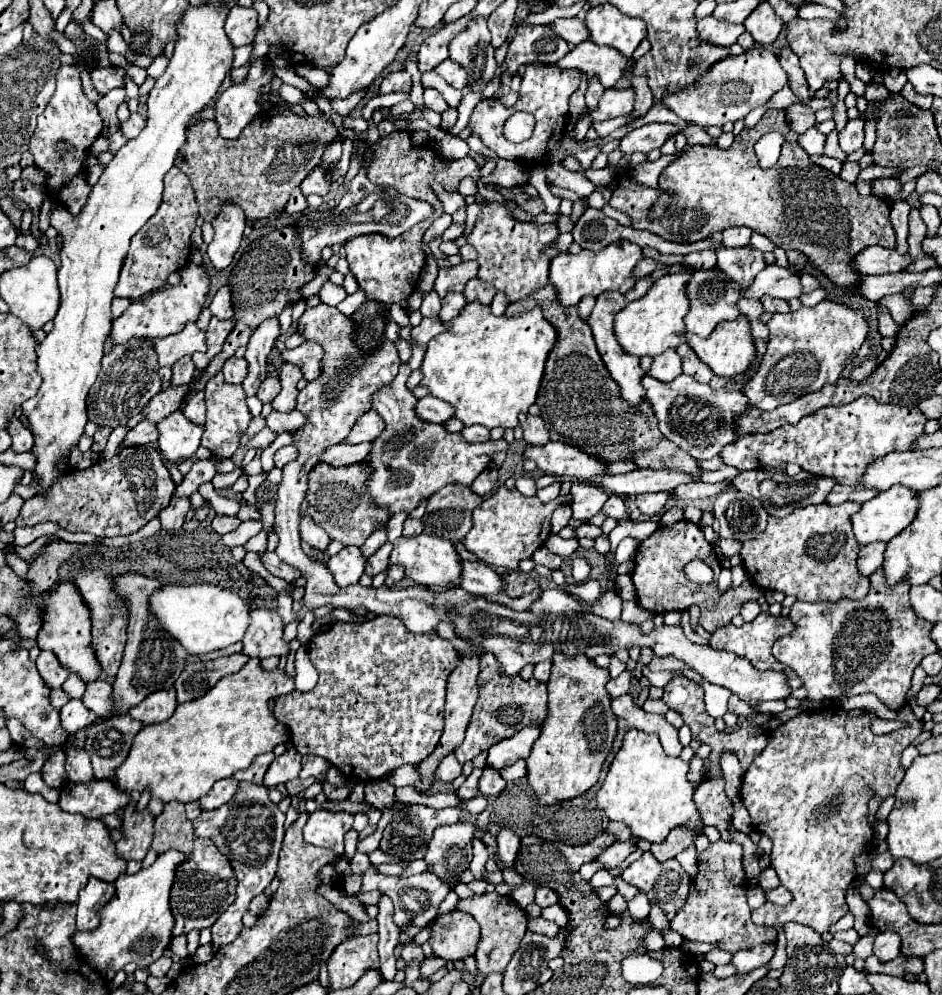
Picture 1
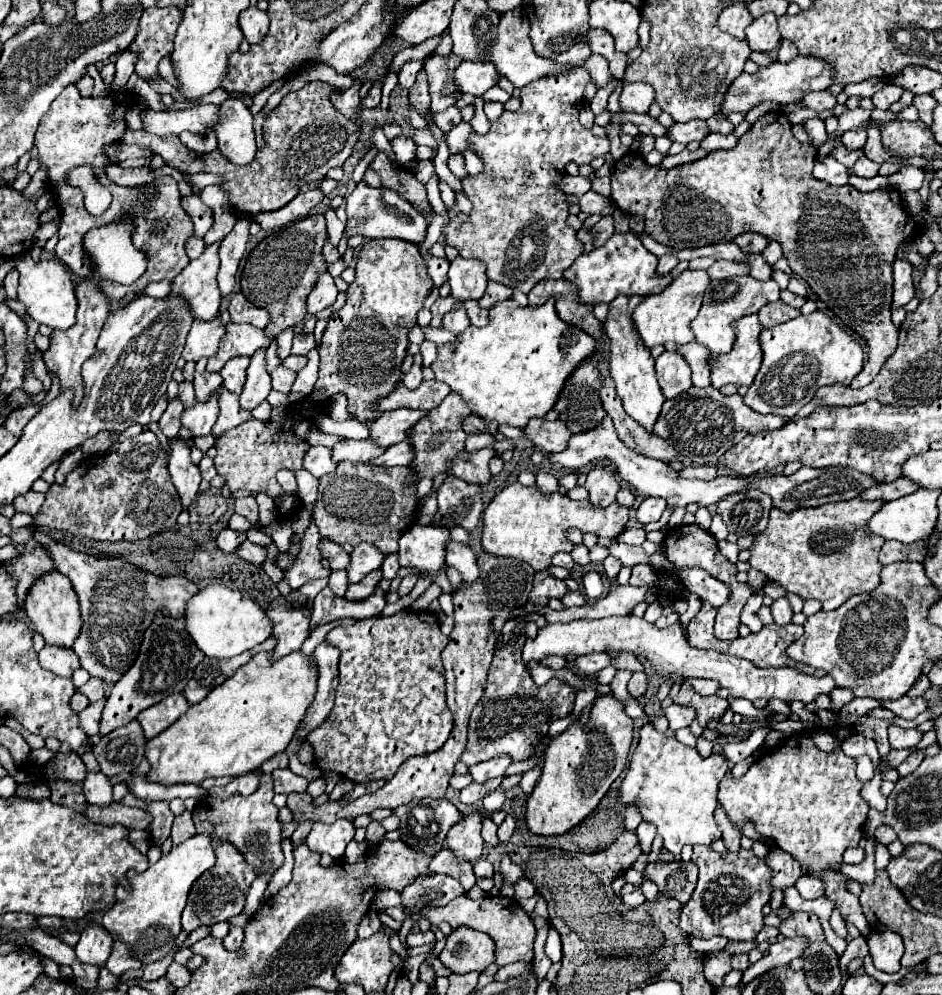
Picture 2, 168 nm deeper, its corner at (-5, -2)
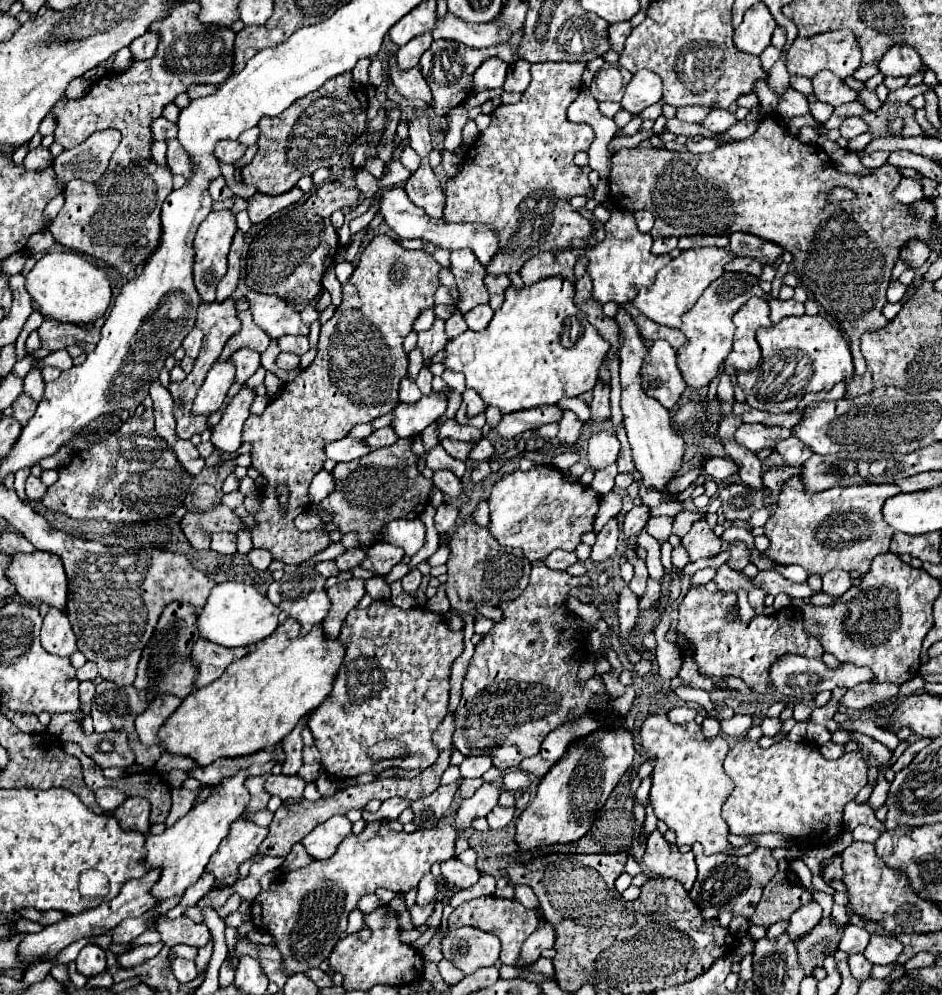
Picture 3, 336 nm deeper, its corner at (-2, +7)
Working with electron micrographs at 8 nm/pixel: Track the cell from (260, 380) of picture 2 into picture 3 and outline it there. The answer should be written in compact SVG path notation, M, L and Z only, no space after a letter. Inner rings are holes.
M244 387L224 409L220 423L212 427L210 441L216 449L220 449L228 455L238 451L238 447L242 445L242 425L244 425L244 419L248 419L248 415L250 415L248 407L250 407L252 399L254 399L252 389Z

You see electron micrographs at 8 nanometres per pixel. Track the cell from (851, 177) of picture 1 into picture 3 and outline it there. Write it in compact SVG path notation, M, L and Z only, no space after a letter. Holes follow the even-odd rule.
M876 151L876 153L870 153L870 155L864 155L862 157L862 165L868 167L868 169L876 169L876 167L882 167L886 161L888 161L888 151Z

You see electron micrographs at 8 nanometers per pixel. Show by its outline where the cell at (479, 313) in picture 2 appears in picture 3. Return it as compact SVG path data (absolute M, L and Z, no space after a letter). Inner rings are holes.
M476 305L472 311L468 311L464 315L464 319L466 319L470 331L482 331L488 327L492 315L494 315L494 311L490 305Z

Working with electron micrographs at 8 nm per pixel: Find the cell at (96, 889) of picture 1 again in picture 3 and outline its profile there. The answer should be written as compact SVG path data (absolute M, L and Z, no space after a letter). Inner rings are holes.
M88 943L80 951L80 955L76 957L74 963L76 963L78 973L82 973L86 979L90 979L94 975L100 975L106 969L106 953L102 947Z

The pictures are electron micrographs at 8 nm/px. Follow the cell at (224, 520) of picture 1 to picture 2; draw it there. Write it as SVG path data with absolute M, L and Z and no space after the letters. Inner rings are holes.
M223 528L219 534L217 534L217 546L223 550L223 552L235 552L235 548L247 538L247 532L237 532L237 530L231 530L231 528Z

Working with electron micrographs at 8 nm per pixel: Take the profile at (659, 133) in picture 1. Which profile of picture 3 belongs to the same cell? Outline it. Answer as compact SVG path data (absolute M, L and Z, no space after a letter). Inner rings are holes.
M712 109L708 113L708 117L702 121L704 127L708 127L714 133L724 133L726 129L730 129L732 125L736 125L738 119L734 113L730 113L728 109Z

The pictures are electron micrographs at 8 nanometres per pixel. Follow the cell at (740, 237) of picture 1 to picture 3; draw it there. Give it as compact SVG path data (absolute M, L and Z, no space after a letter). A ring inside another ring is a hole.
M734 233L730 237L730 251L736 257L752 257L752 259L758 259L766 265L774 263L784 253L782 247L778 247L766 239L748 235L748 233Z

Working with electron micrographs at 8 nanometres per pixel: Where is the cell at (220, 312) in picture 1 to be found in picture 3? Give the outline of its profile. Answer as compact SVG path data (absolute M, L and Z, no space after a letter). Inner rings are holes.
M250 291L246 295L250 301L250 311L254 313L254 323L262 327L272 339L282 335L308 335L310 325L302 323L300 313L292 303L278 299L278 295L262 295Z

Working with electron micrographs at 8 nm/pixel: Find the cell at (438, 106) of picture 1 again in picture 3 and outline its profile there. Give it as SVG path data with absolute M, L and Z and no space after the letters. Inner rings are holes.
M516 31L516 35L512 35L508 39L508 43L502 43L502 45L496 45L496 47L490 47L490 49L472 49L472 47L466 47L462 43L442 41L442 39L434 41L430 51L426 51L420 59L422 75L424 75L424 79L426 79L426 83L432 91L432 101L426 107L432 109L438 117L444 117L452 107L462 105L464 99L472 93L472 75L474 75L474 71L490 57L498 57L508 65L518 61L520 39L522 39L522 31Z

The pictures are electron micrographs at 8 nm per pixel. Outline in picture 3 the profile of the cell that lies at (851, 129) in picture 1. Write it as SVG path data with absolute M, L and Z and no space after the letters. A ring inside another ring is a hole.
M846 117L840 125L840 133L844 139L852 139L864 131L868 131L868 125L860 117Z

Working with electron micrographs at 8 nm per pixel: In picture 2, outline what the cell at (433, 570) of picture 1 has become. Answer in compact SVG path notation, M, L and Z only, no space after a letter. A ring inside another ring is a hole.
M411 526L409 532L399 538L399 564L407 568L415 568L421 574L439 574L445 568L445 544L449 540L449 530L441 526Z

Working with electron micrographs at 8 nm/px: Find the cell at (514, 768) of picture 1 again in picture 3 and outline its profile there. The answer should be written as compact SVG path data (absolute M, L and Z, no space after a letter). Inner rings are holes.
M464 779L462 785L460 785L460 795L462 795L464 799L470 797L470 795L474 795L474 791L476 791L482 783L484 783L482 779Z

